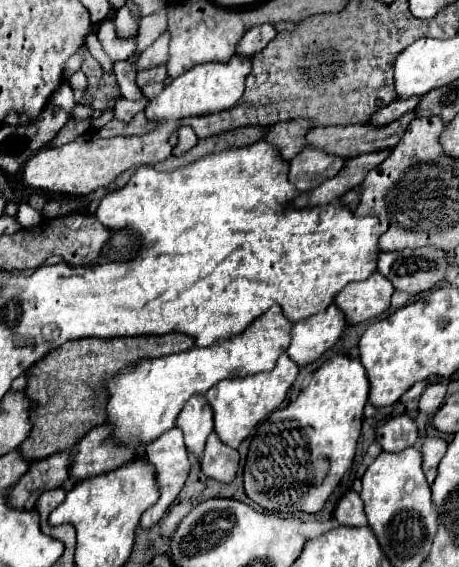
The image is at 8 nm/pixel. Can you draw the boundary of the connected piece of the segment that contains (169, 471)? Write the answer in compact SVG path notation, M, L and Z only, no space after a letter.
M172 428L164 432L160 438L156 438L154 442L150 442L146 446L146 456L156 466L162 494L158 502L142 514L142 520L140 520L142 528L154 526L166 514L168 506L180 494L190 474L190 460L188 460L188 452L186 452L184 436L180 428Z

